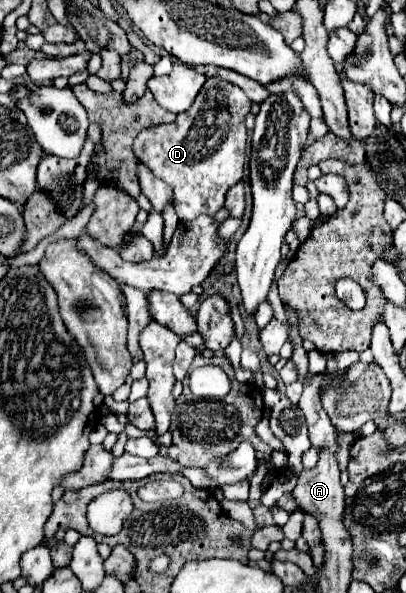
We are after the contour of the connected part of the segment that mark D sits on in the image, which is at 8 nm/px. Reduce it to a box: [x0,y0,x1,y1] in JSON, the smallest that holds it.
[136,78,252,222]

